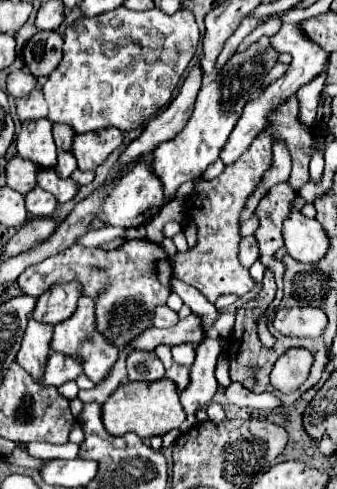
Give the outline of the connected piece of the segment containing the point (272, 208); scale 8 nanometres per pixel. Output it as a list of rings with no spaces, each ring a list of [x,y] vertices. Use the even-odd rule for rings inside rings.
[[[279,183],[277,187],[271,187],[269,191],[267,191],[267,195],[261,199],[261,203],[259,203],[259,207],[257,207],[257,215],[259,215],[259,229],[255,231],[255,237],[257,237],[257,241],[259,241],[259,259],[263,261],[263,265],[265,267],[269,267],[271,271],[274,273],[277,292],[273,303],[269,306],[266,315],[264,317],[259,318],[259,339],[261,339],[261,343],[275,343],[275,337],[269,333],[269,329],[267,327],[267,321],[269,319],[269,312],[273,312],[273,310],[280,304],[283,298],[283,276],[286,271],[285,265],[275,259],[273,255],[275,252],[284,246],[284,241],[282,237],[282,225],[283,221],[289,217],[289,203],[293,203],[293,199],[297,197],[297,193],[295,193],[295,189],[289,185],[289,183]]]

